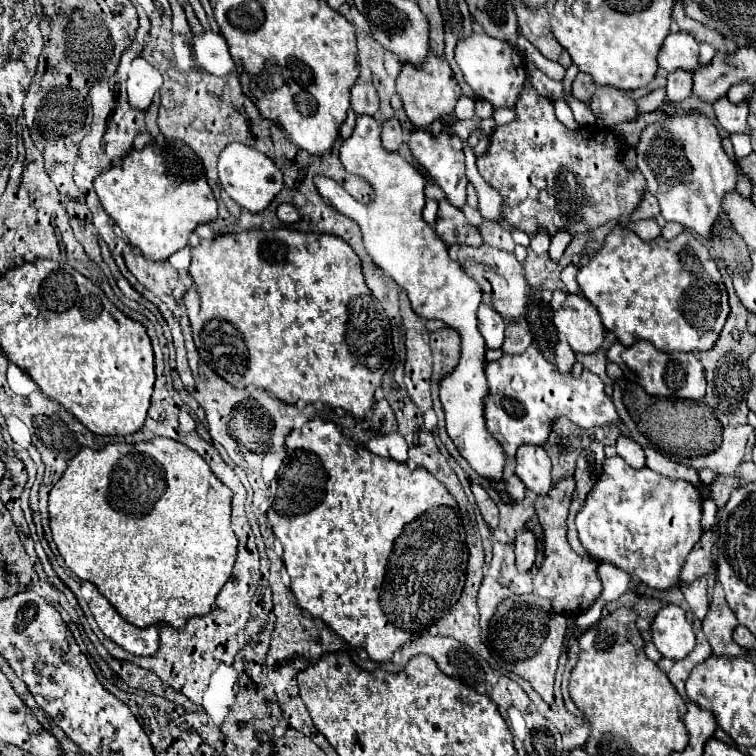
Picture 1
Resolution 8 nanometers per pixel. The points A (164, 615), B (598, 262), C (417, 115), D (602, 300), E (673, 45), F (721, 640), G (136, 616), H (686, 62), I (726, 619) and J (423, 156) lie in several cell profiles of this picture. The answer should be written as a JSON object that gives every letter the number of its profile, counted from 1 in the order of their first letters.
{"A":1,"B":2,"C":3,"D":2,"E":4,"F":5,"G":1,"H":4,"I":5,"J":6}

